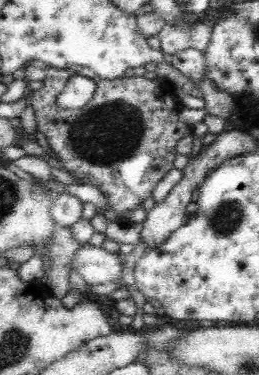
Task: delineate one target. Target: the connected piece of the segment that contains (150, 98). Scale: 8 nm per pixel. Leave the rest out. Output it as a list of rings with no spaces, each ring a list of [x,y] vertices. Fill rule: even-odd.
[[[47,68],[43,89],[34,91],[33,110],[37,117],[37,131],[49,141],[51,150],[58,157],[59,163],[73,175],[77,181],[88,179],[97,186],[111,202],[111,211],[104,213],[108,221],[117,222],[117,215],[141,207],[142,203],[151,197],[155,186],[173,168],[173,161],[177,155],[176,147],[183,137],[193,133],[192,127],[179,120],[180,108],[176,102],[176,89],[167,80],[157,78],[149,80],[147,77],[123,77],[115,80],[105,80],[94,77],[96,89],[90,101],[77,111],[57,112],[53,108],[55,97],[67,85],[67,81],[74,76],[73,69]]]

